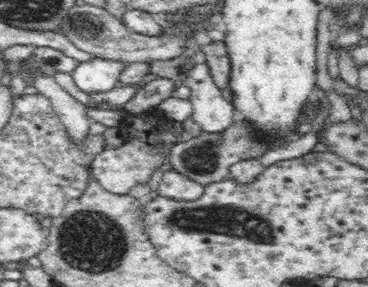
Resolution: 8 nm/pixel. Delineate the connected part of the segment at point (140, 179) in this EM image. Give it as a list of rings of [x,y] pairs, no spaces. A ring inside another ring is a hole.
[[[158,107],[148,112],[125,112],[121,123],[117,128],[121,131],[122,143],[115,147],[104,149],[97,153],[97,157],[91,162],[92,175],[102,185],[102,188],[113,194],[128,194],[136,185],[147,184],[151,175],[157,168],[165,163],[170,149],[177,143],[177,131],[175,125],[167,127],[169,119],[161,113]],[[153,112],[157,114],[159,121],[155,127]]]

